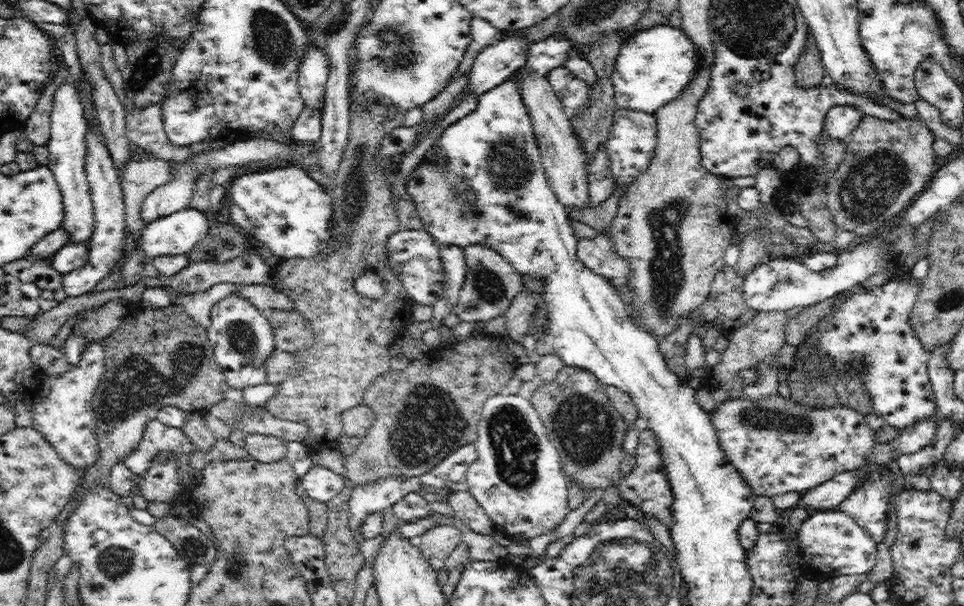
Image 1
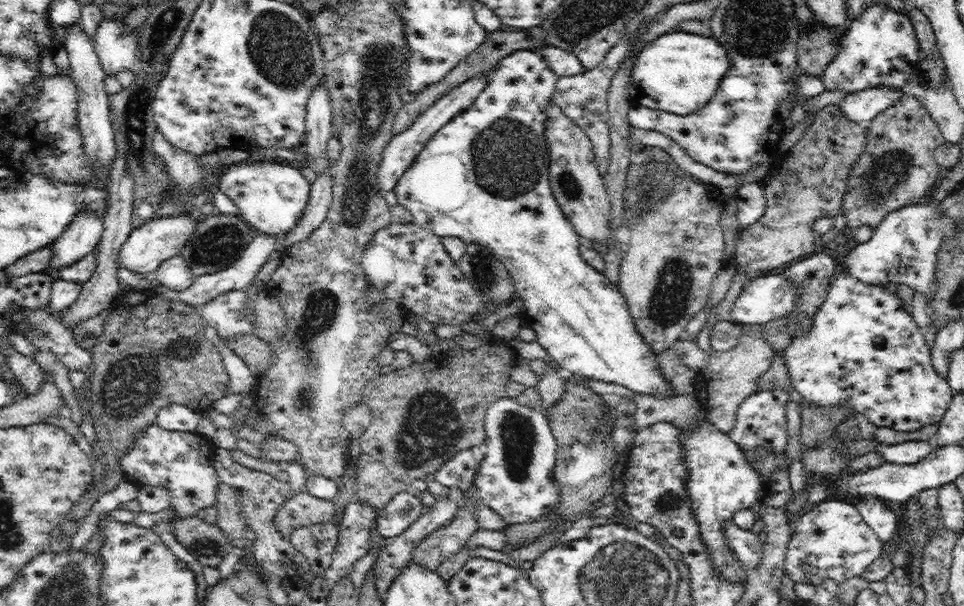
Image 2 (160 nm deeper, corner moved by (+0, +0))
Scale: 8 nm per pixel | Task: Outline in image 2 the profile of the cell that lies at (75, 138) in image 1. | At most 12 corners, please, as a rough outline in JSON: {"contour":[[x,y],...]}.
{"contour":[[76,212],[51,246],[47,272],[95,252],[103,218]]}

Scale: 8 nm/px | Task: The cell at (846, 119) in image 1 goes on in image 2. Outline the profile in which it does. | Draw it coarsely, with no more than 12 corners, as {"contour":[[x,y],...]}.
{"contour":[[890,87],[845,95],[840,111],[868,128],[876,114],[904,97]]}

